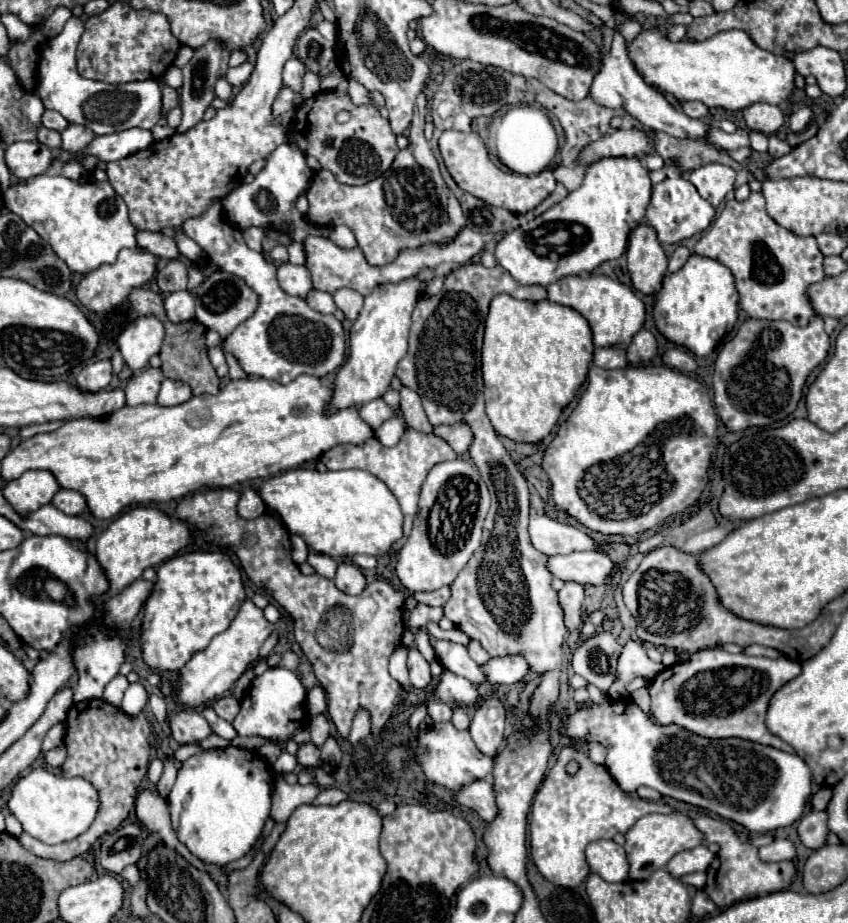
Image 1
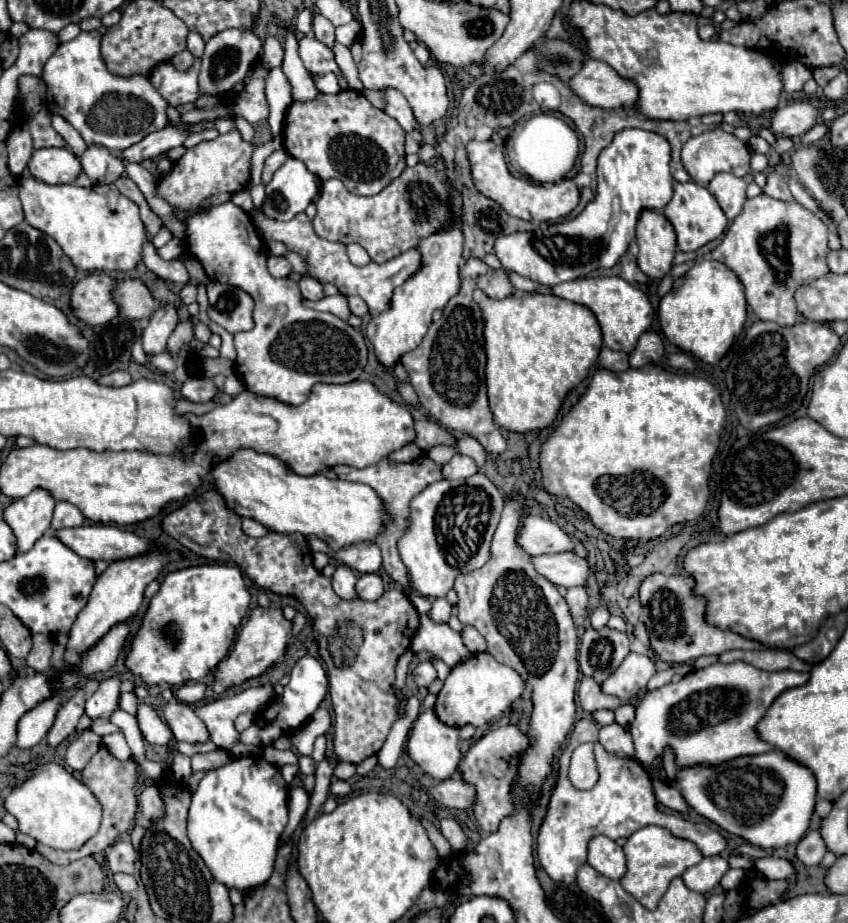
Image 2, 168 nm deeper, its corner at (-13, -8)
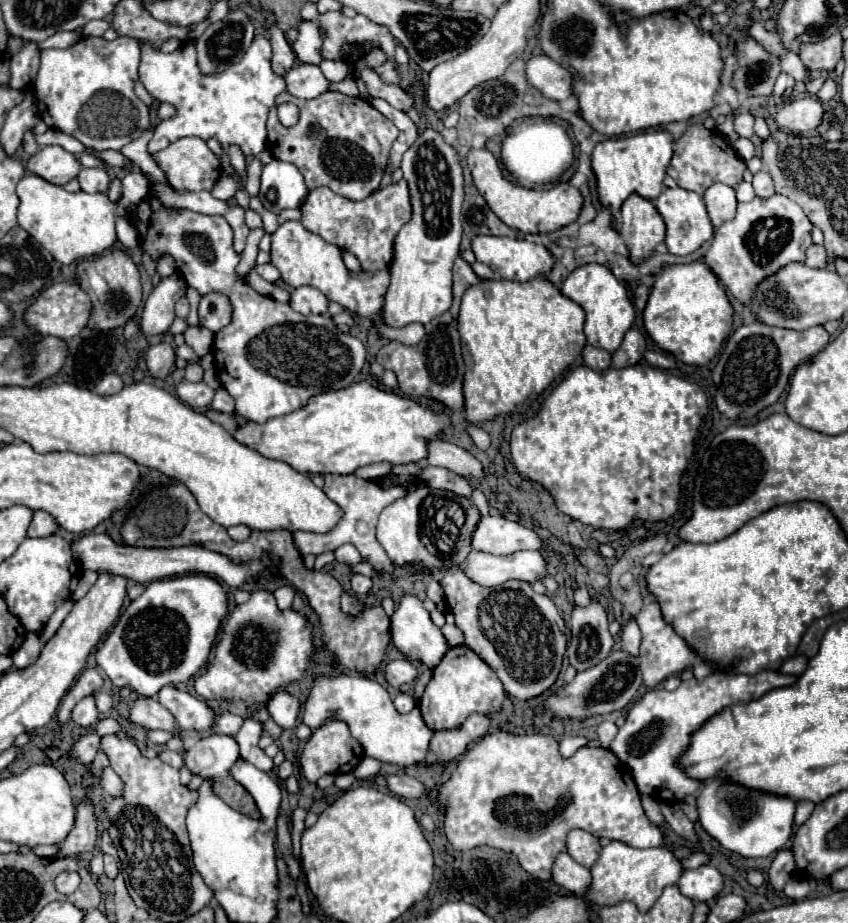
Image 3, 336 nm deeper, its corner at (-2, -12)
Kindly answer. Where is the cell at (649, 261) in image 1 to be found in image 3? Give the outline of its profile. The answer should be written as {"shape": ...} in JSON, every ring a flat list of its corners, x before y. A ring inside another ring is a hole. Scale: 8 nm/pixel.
{"shape":[[630,194,622,204,622,224,620,234,630,252,632,262,648,258,656,244,664,242,666,228,654,202,642,198,640,194]]}

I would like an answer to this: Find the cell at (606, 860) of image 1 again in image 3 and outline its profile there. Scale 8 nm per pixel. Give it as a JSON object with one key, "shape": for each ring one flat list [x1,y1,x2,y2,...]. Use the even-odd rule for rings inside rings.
{"shape":[[574,828,566,834,566,850,568,854,582,866,590,868,592,860,596,860,596,856,600,854,600,842,596,836,592,836,586,830]]}

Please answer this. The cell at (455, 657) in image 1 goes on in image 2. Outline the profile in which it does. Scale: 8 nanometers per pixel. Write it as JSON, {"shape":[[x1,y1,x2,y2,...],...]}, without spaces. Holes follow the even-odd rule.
{"shape":[[421,614,421,624,417,630,417,636,411,640,413,652,429,650,435,658,441,658,449,668,455,668,457,664,469,660,473,654,463,644,463,638,453,632,447,624,435,624,427,614]]}

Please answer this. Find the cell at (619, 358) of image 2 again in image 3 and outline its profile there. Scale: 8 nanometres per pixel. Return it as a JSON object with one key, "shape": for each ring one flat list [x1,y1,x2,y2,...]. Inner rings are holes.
{"shape":[[586,344,584,352,582,352,582,358,584,358,584,364,590,366,592,370,606,370,606,368,610,368,610,352,606,352,602,348]]}

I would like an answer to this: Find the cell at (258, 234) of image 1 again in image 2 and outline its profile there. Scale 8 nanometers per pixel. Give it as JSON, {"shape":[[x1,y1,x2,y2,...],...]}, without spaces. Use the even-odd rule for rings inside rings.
{"shape":[[271,256,269,258,269,270,273,276,289,276,291,274,291,264,287,258,277,258]]}

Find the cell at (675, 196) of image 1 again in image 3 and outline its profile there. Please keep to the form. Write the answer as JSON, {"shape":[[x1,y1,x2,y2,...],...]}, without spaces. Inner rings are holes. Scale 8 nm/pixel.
{"shape":[[664,188,662,194,654,200,654,206,662,214,666,222,666,246,676,256,686,256,698,250,706,240,712,238,714,228,708,220,708,212,704,208,704,200,700,194,684,190,684,188]]}

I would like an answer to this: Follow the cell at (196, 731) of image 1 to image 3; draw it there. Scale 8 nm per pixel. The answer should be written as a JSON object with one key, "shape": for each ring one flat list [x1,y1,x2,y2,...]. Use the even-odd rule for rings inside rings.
{"shape":[[138,698,128,704,128,720,150,730,176,730,176,720,156,698]]}

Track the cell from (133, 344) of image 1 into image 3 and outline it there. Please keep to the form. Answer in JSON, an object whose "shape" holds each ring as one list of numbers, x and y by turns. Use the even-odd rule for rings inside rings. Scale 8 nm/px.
{"shape":[[178,272,162,278,148,296,142,310,142,332,146,336,164,334,174,320,174,304,186,294,186,280]]}

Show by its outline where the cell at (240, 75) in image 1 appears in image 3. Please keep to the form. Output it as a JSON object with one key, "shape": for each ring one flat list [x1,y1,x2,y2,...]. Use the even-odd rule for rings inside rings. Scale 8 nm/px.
{"shape":[[298,62,286,76,286,90,296,98,316,98,328,92,330,82,324,78,322,70,314,64]]}

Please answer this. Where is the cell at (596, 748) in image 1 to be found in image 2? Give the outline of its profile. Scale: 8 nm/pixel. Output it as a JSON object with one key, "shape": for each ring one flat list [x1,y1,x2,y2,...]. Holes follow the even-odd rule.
{"shape":[[609,724,599,730,599,742,609,754,615,754,619,758,635,758,635,746,631,734,619,726,619,724]]}

